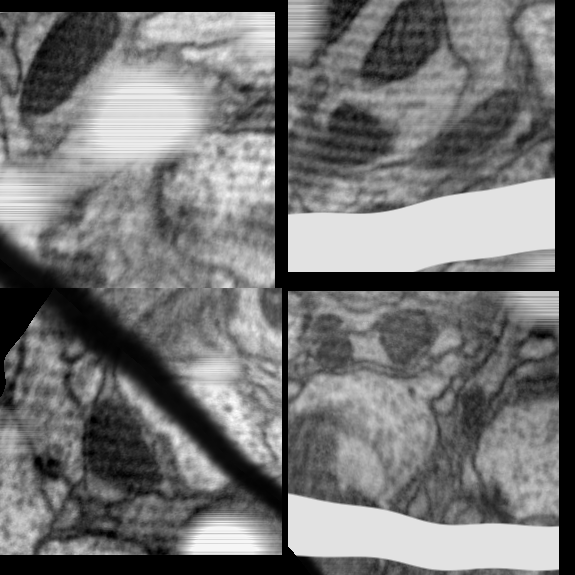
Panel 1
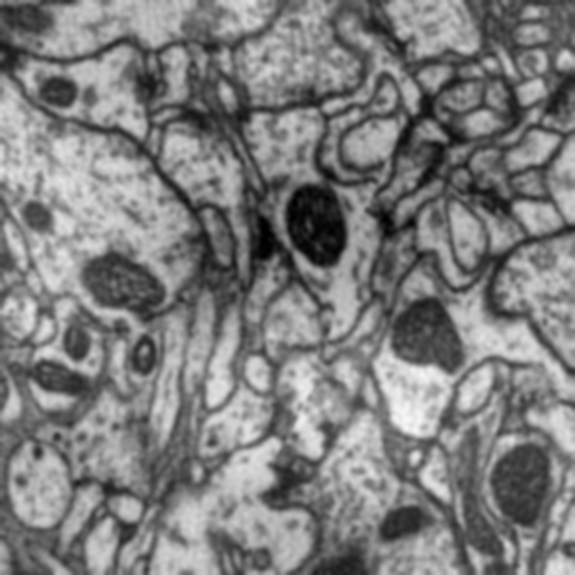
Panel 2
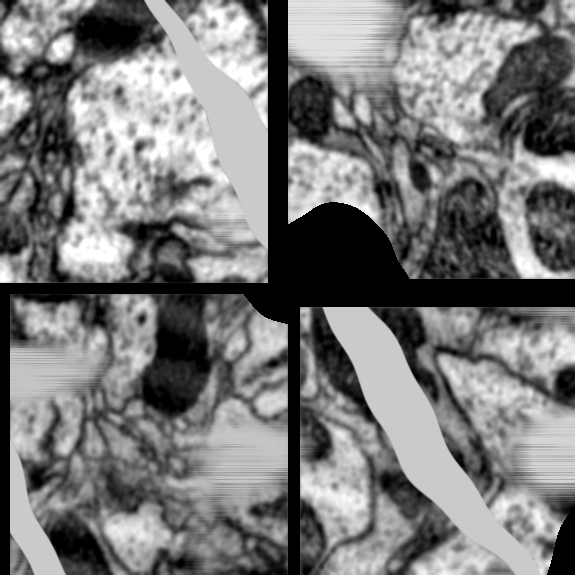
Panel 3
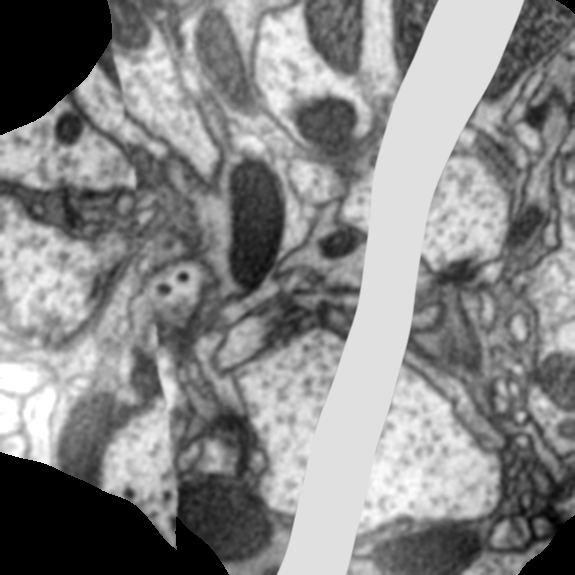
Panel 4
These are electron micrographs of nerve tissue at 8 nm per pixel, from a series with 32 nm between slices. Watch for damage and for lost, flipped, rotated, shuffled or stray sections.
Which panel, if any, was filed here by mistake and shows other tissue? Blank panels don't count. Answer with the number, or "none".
2

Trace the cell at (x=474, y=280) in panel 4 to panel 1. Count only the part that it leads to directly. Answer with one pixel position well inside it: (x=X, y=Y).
(x=469, y=477)

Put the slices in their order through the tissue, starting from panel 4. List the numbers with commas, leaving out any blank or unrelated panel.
4, 1, 3

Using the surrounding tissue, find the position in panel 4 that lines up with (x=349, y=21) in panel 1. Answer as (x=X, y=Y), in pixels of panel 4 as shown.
(x=396, y=35)

